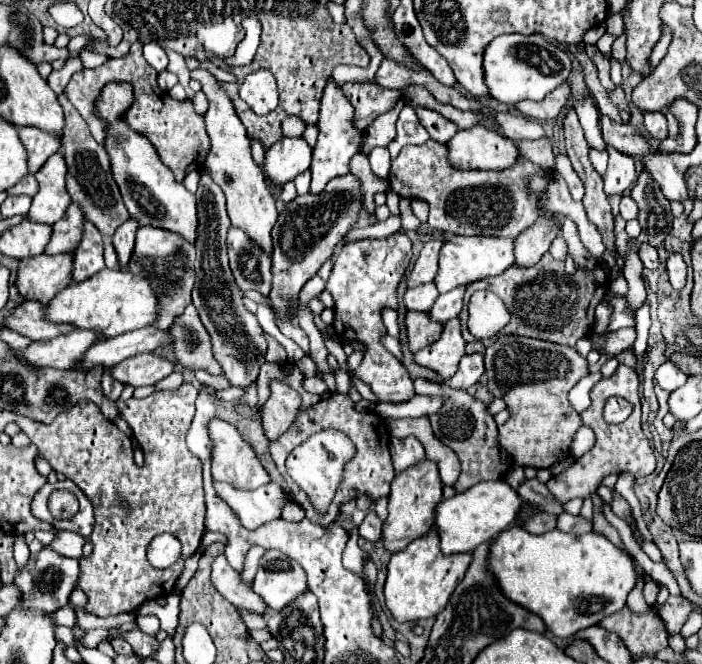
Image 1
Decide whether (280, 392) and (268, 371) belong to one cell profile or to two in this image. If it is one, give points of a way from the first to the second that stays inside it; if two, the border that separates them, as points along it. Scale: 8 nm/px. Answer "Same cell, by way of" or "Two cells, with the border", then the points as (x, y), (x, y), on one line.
Two cells, with the border (264, 403), (266, 403), (271, 394), (269, 387), (270, 382), (274, 379), (284, 380), (292, 389), (295, 389), (298, 392), (298, 395), (300, 396)

